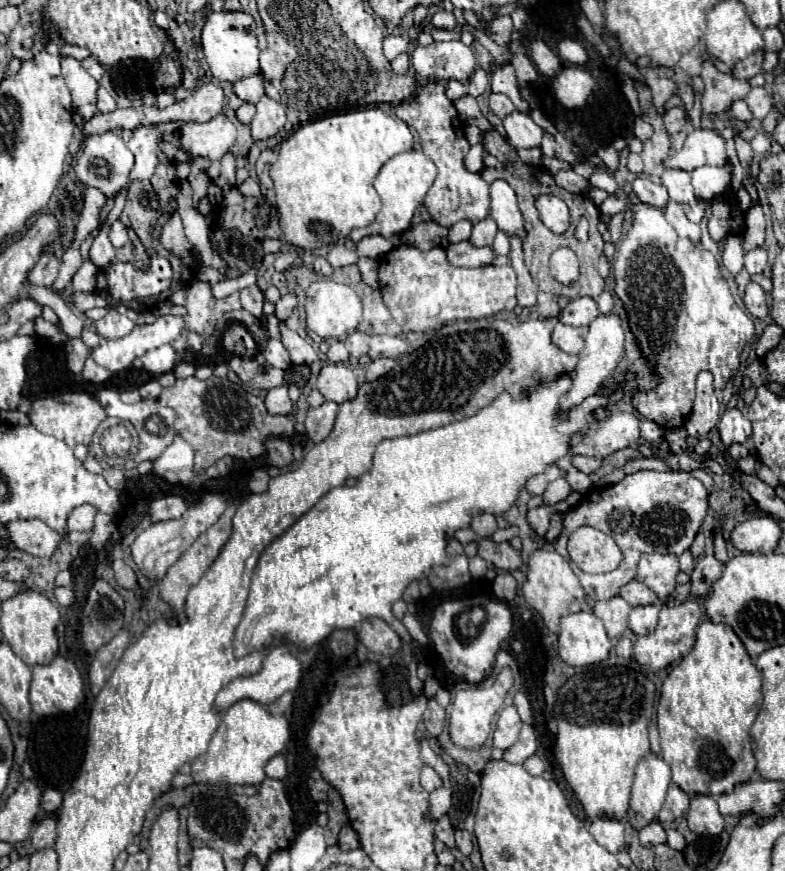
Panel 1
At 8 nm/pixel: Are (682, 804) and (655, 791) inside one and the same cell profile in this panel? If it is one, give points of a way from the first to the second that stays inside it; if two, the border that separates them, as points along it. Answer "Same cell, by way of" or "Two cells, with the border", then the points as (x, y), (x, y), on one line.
Two cells, with the border (657, 820), (658, 813), (660, 812), (660, 809), (662, 808), (662, 805), (664, 804), (666, 798), (668, 787), (673, 782)

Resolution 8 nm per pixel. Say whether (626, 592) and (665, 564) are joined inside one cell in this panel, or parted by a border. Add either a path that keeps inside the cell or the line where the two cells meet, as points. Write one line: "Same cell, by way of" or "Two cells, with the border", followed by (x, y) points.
Two cells, with the border (635, 580), (641, 581), (642, 583), (644, 583), (644, 585), (646, 585), (646, 587), (649, 587), (654, 593), (656, 593), (660, 601)

